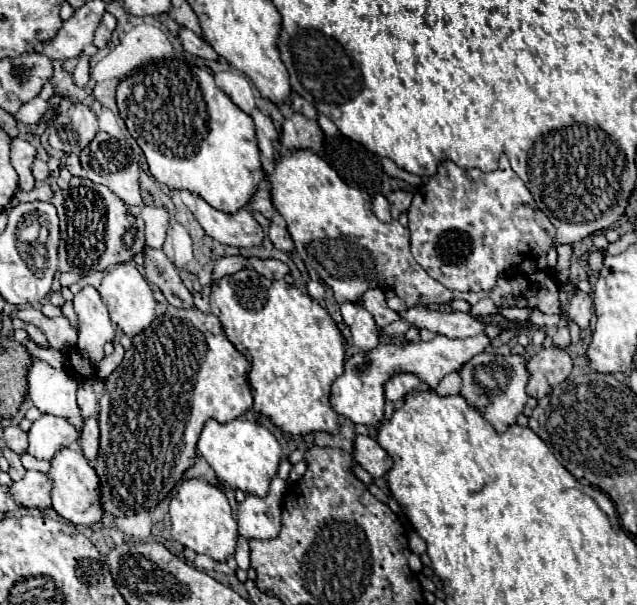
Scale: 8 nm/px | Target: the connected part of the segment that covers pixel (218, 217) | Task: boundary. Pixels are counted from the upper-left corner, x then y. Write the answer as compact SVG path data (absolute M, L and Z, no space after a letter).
M197 197L195 217L203 225L205 233L223 245L259 247L263 243L265 233L263 233L261 225L245 209L229 215L229 213L213 209L207 201Z

